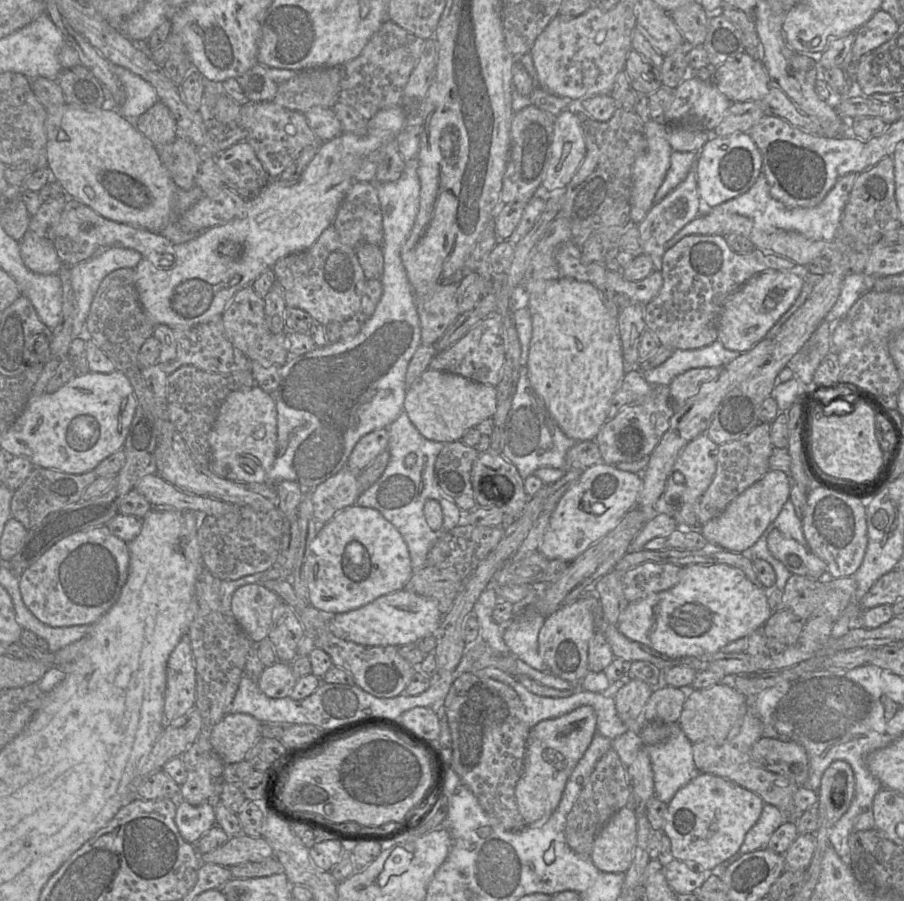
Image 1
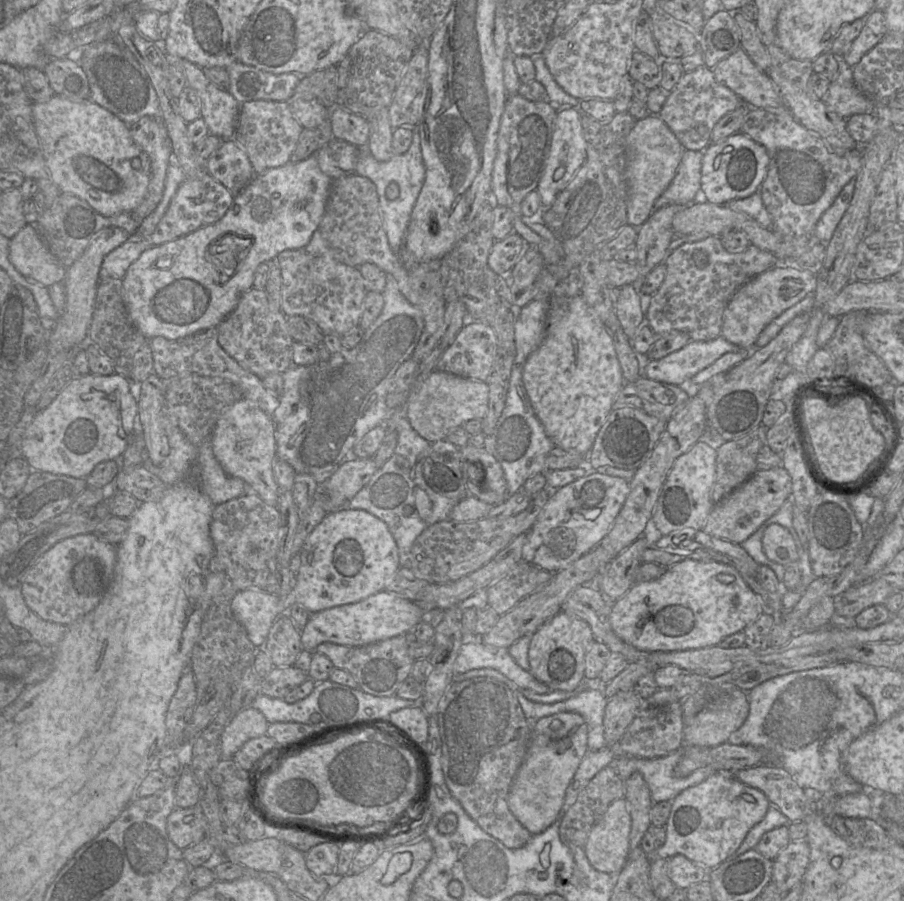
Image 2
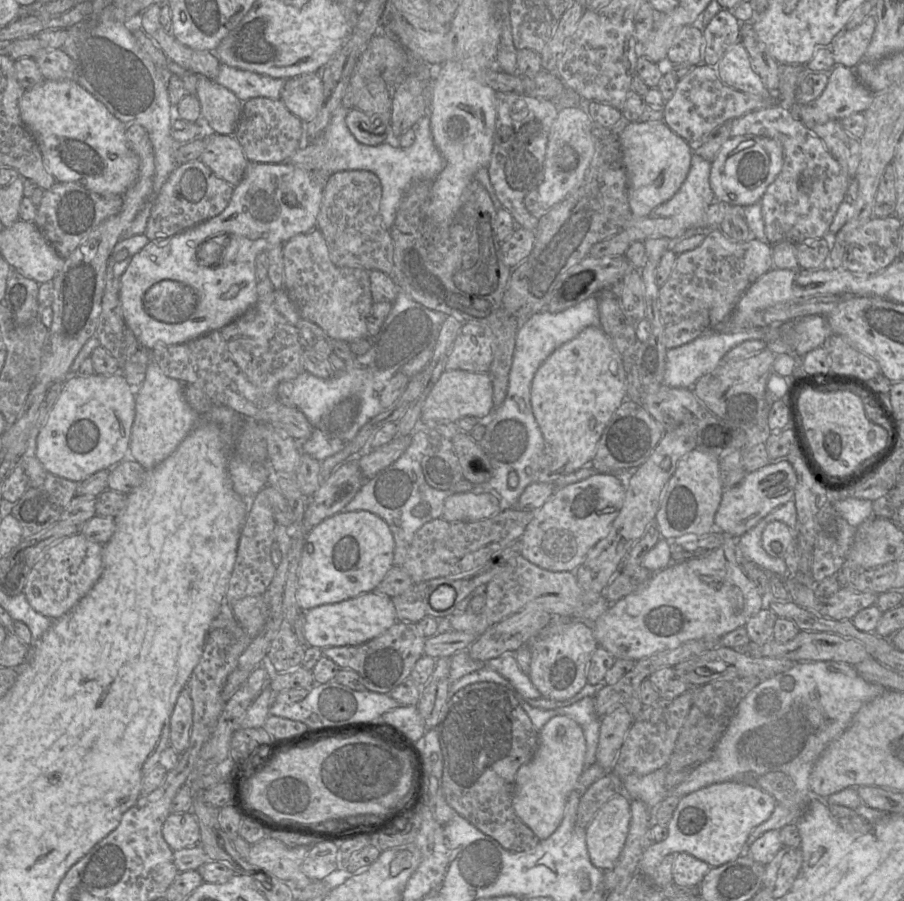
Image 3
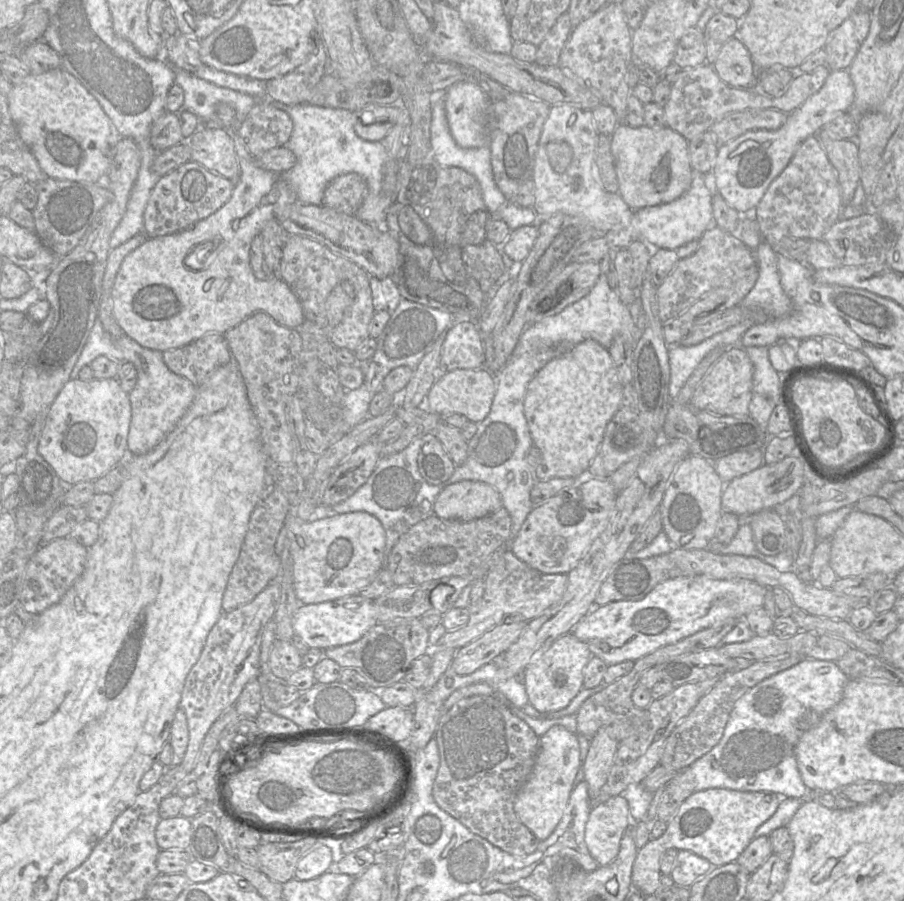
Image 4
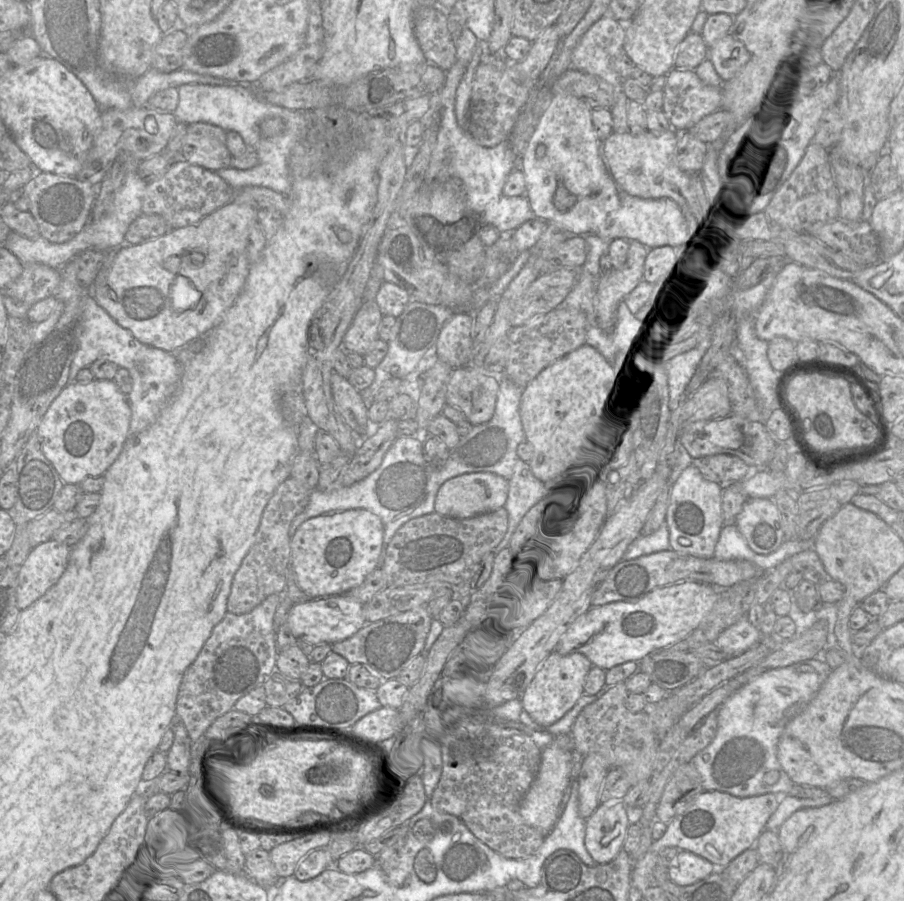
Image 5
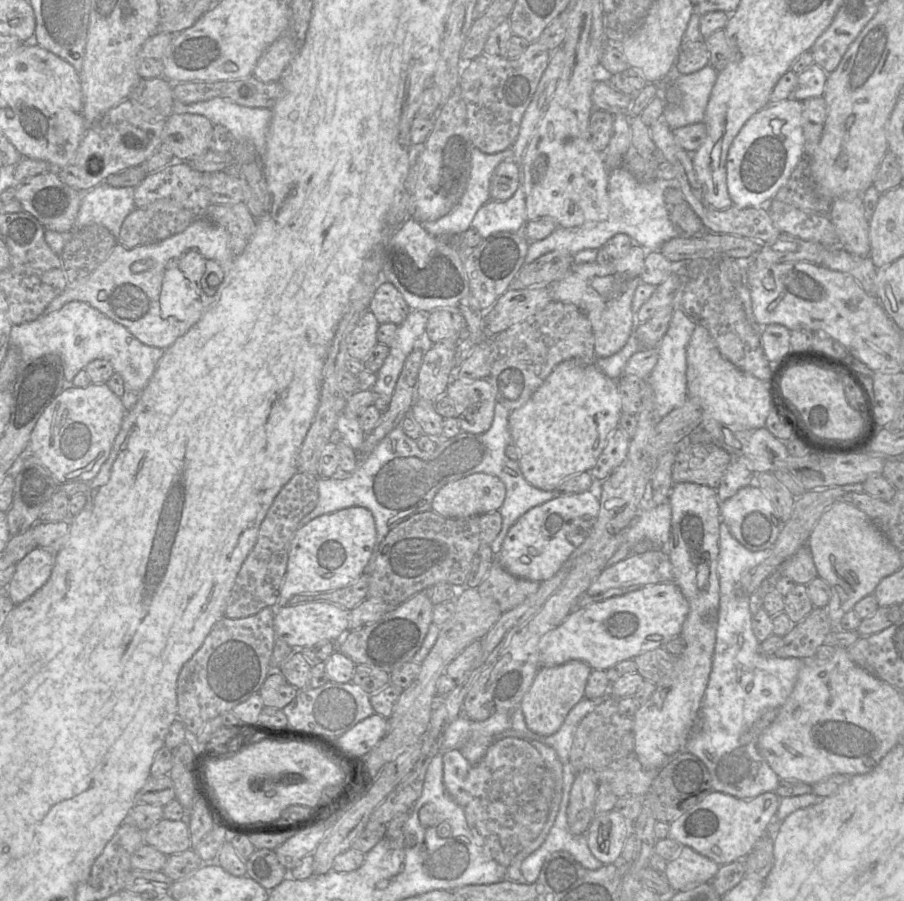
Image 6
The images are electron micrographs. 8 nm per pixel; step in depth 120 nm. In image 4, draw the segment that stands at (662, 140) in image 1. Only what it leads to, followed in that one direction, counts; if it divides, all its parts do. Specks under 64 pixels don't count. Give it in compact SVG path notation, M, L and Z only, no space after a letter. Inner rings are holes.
M620 123L611 134L611 151L618 178L618 193L632 210L666 204L691 187L693 169L689 141L666 126L631 127Z

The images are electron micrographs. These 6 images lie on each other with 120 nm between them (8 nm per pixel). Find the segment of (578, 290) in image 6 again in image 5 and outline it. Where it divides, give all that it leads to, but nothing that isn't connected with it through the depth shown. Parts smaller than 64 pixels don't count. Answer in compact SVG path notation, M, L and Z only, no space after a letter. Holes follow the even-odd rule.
M629 241L627 260L622 269L601 274L596 288L594 306L596 322L607 334L613 333L621 302L644 280L644 265L651 248L638 241Z

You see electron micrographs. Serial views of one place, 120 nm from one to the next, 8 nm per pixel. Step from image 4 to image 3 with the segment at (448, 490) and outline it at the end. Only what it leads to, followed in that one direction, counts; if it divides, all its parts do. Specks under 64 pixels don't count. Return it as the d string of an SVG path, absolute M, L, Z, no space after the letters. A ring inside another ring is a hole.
M463 492L446 498L442 518L448 522L479 521L499 511L499 500L492 494Z

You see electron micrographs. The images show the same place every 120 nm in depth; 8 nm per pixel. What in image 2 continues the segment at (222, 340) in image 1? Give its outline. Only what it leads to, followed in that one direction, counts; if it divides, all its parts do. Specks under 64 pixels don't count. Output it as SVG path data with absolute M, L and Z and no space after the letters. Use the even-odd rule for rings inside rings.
M212 327L190 336L169 340L162 336L154 337L149 341L152 349L155 373L163 381L168 382L177 377L189 374L198 374L207 377L221 377L238 385L243 398L255 402L264 412L273 417L279 406L279 397L267 390L260 379L253 372L242 367L232 358L218 342L218 328Z

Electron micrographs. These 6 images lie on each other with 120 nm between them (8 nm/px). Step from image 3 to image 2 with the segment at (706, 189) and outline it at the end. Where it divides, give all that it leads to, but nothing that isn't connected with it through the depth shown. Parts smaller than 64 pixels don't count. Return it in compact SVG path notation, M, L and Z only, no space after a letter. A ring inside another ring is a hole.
M685 150L683 152L675 177L655 201L653 211L672 204L687 206L703 197L702 158L702 151Z

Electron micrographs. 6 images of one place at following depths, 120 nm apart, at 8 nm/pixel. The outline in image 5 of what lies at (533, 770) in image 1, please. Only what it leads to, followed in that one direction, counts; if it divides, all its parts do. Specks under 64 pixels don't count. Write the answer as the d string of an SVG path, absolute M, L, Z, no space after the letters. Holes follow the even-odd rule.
M554 743L542 749L538 773L520 803L519 812L526 824L536 828L544 835L552 830L558 820L559 805L569 783L572 766L572 750L562 749Z

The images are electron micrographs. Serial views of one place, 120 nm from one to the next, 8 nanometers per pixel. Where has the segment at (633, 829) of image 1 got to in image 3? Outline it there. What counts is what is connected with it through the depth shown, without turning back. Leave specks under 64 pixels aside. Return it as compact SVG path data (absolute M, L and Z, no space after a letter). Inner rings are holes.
M626 794L611 797L586 827L586 845L591 863L610 870L626 841L631 820L631 800Z

